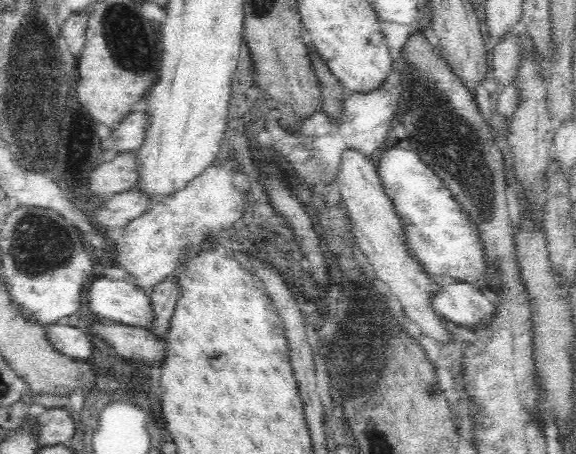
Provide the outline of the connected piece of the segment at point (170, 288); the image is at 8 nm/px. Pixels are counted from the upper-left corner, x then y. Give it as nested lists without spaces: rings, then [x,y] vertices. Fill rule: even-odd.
[[[176,275],[167,277],[163,283],[154,288],[149,298],[151,298],[151,312],[153,312],[153,319],[151,323],[145,327],[149,330],[156,339],[164,341],[169,331],[169,321],[175,309],[175,301],[179,295],[179,288],[177,288]]]

